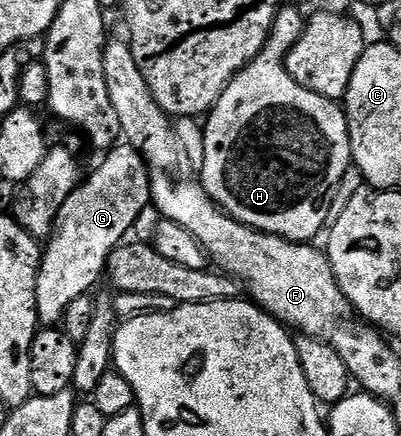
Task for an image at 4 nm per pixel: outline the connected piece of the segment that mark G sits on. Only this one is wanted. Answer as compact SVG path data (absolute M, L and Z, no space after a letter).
M117 144L103 157L104 162L89 177L87 174L66 203L62 203L56 226L43 246L36 284L36 310L41 326L59 326L66 307L70 307L74 299L93 292L96 280L105 276L109 255L129 236L132 224L143 215L144 208L149 208L152 200L148 166L133 145Z

